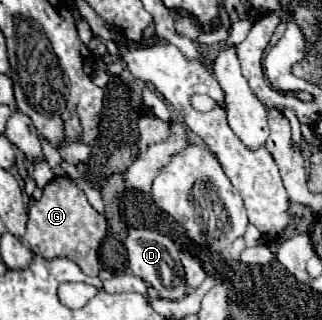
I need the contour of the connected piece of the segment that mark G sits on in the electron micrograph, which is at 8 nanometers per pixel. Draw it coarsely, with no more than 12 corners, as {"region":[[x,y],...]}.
{"region":[[73,179],[29,207],[21,243],[43,259],[101,271],[105,217]]}

